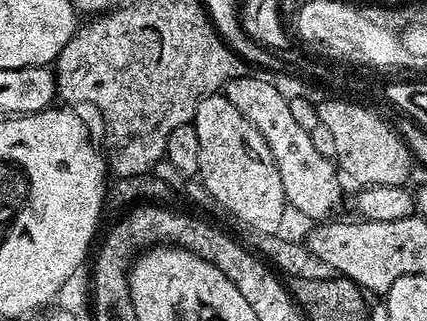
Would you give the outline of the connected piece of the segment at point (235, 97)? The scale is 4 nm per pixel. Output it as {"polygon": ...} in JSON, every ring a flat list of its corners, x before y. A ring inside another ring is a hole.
{"polygon":[[249,73,231,79,222,93,230,105,234,105,234,109,238,109,238,113,242,113,242,117,246,117,246,121,250,121,258,133,262,133,262,141,270,145,270,153,282,177,285,204,308,219,316,219,312,221,324,221,335,216,332,214,344,199,344,191,340,188,341,172,333,160,318,153,312,133,298,125,298,120,290,113,289,100,278,93,271,78,259,79,255,73]]}

